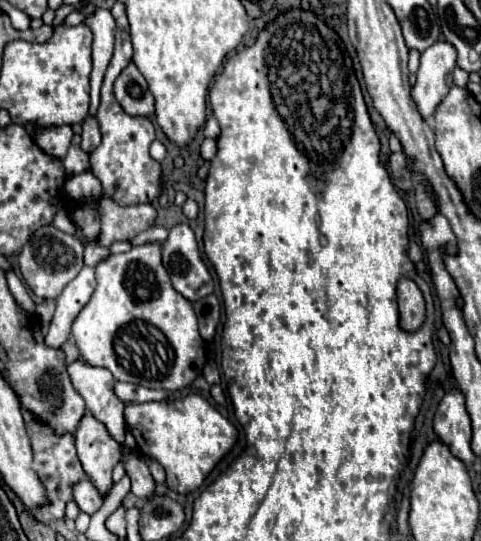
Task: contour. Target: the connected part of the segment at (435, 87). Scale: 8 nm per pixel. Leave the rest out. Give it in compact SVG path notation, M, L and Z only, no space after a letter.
M438 41L422 53L416 73L416 85L412 87L412 99L424 121L434 115L436 105L440 105L448 89L452 87L454 67L456 49L446 41Z

